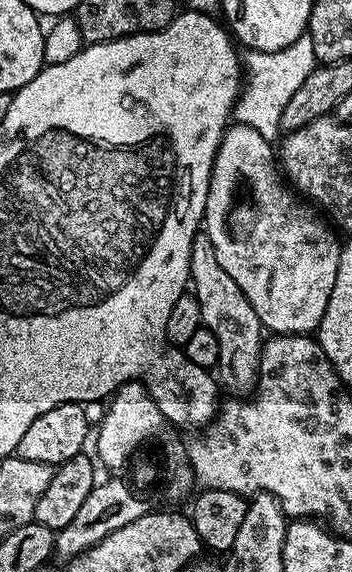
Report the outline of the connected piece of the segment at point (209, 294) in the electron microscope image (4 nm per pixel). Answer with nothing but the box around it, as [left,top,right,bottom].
[189,233,263,397]

